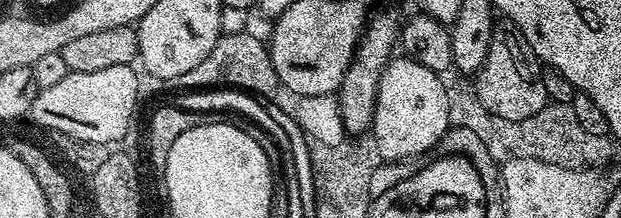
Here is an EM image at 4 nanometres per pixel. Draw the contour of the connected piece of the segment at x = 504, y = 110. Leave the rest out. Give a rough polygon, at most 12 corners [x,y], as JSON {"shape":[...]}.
{"shape":[[511,21],[493,28],[476,96],[504,120],[547,103],[542,69]]}

